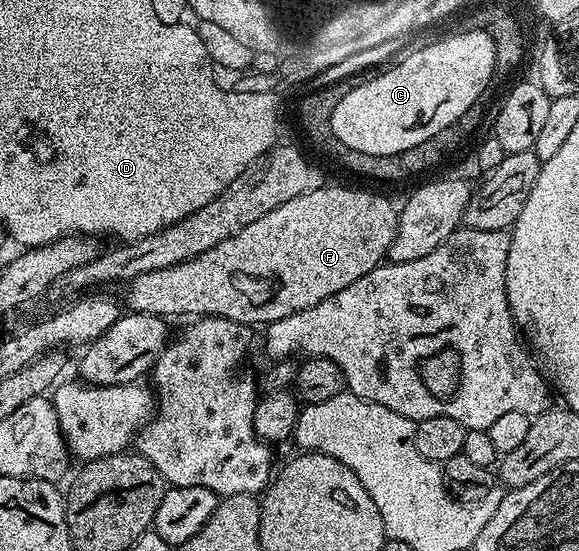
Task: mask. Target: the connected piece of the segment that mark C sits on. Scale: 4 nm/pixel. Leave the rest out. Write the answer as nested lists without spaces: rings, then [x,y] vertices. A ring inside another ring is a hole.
[[[476,28],[473,32],[456,32],[441,40],[433,39],[422,50],[397,61],[393,68],[386,69],[381,76],[373,80],[361,79],[334,106],[331,131],[338,142],[350,150],[358,150],[362,154],[398,154],[402,150],[410,150],[410,146],[418,146],[418,142],[426,142],[426,138],[438,134],[438,130],[446,130],[450,122],[462,118],[475,100],[490,88],[490,82],[494,80],[495,44],[491,31],[484,29],[483,32]]]

